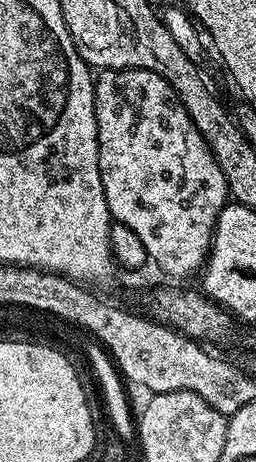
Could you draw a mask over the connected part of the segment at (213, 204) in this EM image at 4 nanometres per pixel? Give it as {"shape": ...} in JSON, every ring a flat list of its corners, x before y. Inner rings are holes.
{"shape":[[110,69,101,72,95,78,96,86,96,138,98,139,98,167,102,175,102,191,106,195,108,210,112,213,113,222,130,227,138,239,142,239,142,247,146,247,149,262,157,265,164,273,169,273,172,277,188,277,191,273,199,274,203,270,209,252,212,247,212,232,216,229,218,215,229,204,228,184,222,175,222,167,214,159,214,155,208,149,208,145,202,139,198,127,194,125,186,107,181,103,178,95,154,71,145,69]]}

